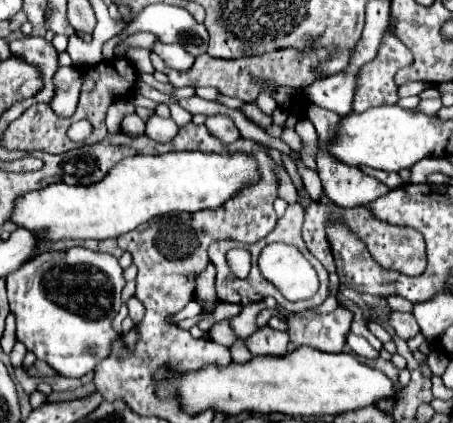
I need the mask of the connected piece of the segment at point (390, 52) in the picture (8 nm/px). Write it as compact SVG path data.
M388 22L386 32L384 32L384 36L382 36L382 42L380 42L380 48L378 48L378 54L376 54L374 62L368 62L368 64L364 64L364 66L358 70L352 112L364 112L364 110L374 108L374 106L396 104L396 102L400 100L400 96L398 96L398 86L396 86L396 82L394 82L394 74L398 72L398 68L402 68L402 66L406 66L406 64L410 64L410 50L398 40L398 36L394 34L392 22Z

